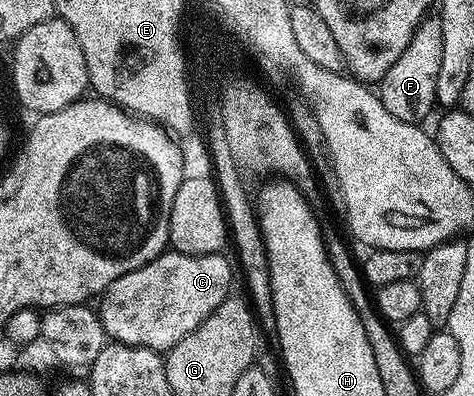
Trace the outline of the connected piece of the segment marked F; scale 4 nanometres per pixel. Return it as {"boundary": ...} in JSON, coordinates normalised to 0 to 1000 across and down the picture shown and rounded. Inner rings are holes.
{"boundary":[[[899,40],[876,71],[859,121],[816,172],[816,182],[804,194],[800,235],[816,283],[825,293],[842,293],[842,303],[873,313],[895,311],[903,293],[922,268],[918,242],[918,202],[926,202],[926,162],[935,154],[935,71],[928,43]]]}

